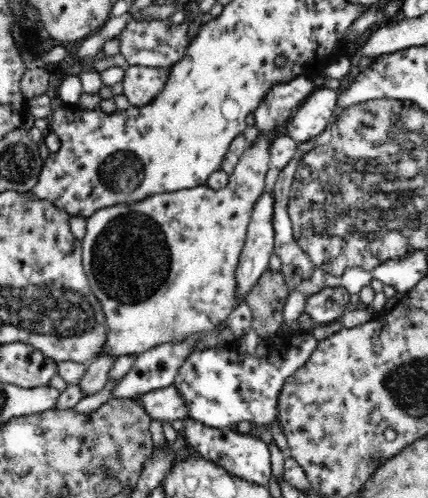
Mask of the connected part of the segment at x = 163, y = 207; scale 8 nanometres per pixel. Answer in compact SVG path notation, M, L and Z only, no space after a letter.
M282 123L274 127L271 131L259 131L253 142L248 143L244 152L239 158L237 165L230 176L228 175L228 184L218 190L209 189L206 185L192 187L186 190L176 190L176 192L166 192L166 194L154 194L150 198L136 202L136 204L120 204L118 206L109 206L100 210L87 218L87 230L82 240L83 267L85 268L92 292L100 299L106 323L108 323L108 338L104 342L102 351L110 351L112 357L118 357L121 354L136 354L138 356L143 350L150 349L151 346L159 345L164 341L172 339L183 339L190 333L204 334L212 330L216 325L225 323L230 311L240 302L233 299L235 293L235 268L239 261L240 251L243 249L249 222L252 216L252 210L256 200L263 194L265 179L270 168L270 147L271 144L287 135L286 124Z

